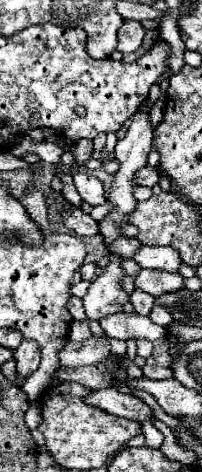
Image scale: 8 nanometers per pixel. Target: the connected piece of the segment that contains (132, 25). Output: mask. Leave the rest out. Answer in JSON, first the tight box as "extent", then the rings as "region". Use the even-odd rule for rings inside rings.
{"extent":[118,21,146,54],"region":[[[126,21],[126,23],[120,27],[120,35],[118,35],[118,51],[123,54],[138,51],[140,45],[142,45],[144,33],[146,33],[146,29],[142,27],[142,23]]]}

